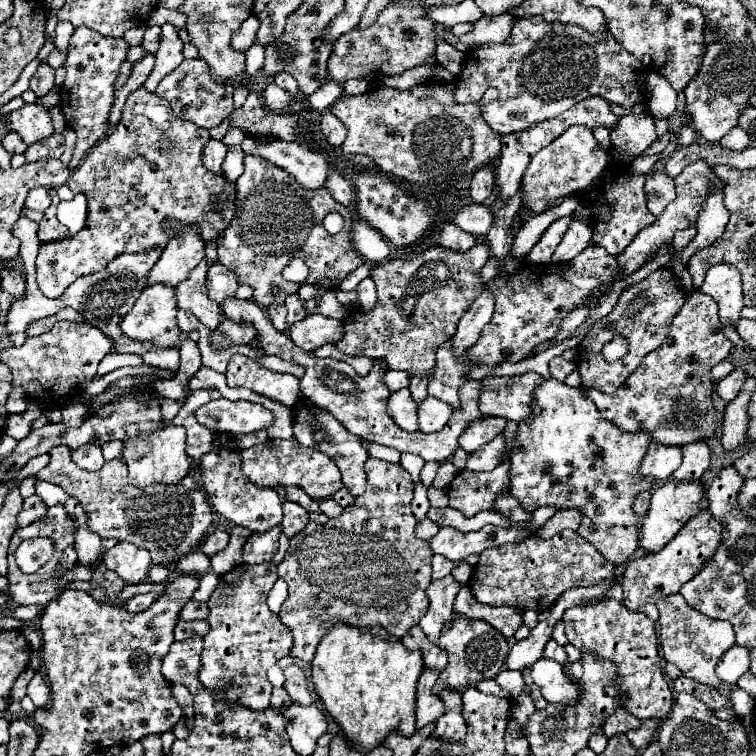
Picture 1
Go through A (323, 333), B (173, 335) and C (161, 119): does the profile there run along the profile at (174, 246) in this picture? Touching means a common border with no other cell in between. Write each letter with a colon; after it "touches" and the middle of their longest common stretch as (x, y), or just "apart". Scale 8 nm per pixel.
A: apart
B: touches (162, 284)
C: touches (182, 231)

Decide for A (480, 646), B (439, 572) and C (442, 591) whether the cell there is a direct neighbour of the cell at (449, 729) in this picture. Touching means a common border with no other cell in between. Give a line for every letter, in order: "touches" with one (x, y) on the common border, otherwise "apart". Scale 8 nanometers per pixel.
A: touches (450, 688)
B: apart
C: apart

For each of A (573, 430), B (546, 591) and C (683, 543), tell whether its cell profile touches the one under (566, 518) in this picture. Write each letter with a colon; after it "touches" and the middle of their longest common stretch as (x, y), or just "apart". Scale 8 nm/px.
A: touches (574, 508)
B: touches (555, 534)
C: apart

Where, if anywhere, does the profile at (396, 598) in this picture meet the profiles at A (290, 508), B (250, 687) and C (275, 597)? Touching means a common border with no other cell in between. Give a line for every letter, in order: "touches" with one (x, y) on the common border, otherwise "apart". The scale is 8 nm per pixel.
A: touches (300, 531)
B: touches (287, 629)
C: touches (287, 591)

